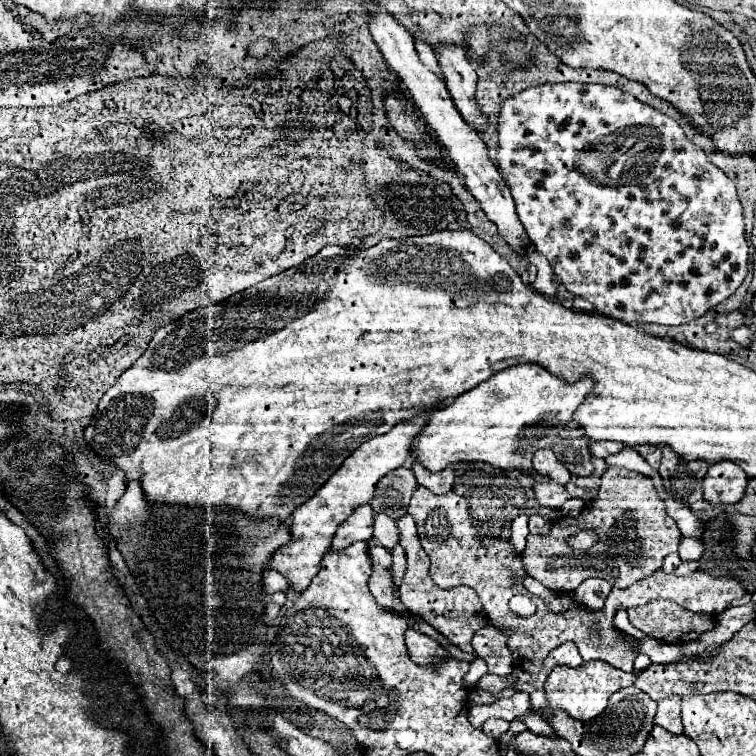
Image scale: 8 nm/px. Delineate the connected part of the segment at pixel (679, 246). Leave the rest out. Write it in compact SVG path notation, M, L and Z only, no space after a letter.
M546 83L524 89L522 93L504 101L500 109L498 143L500 151L496 155L496 161L502 169L506 185L512 191L518 219L524 225L530 241L550 261L558 281L564 283L570 293L588 299L600 313L624 323L646 321L662 325L682 325L716 307L720 301L730 297L744 281L748 271L748 243L744 239L742 205L738 201L734 183L706 159L706 153L684 135L674 119L638 101L630 93L624 93L612 85L596 83Z

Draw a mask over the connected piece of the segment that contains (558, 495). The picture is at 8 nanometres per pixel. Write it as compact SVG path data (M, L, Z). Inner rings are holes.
M554 481L536 483L534 495L542 507L562 507L570 499L566 487L560 483L554 483Z

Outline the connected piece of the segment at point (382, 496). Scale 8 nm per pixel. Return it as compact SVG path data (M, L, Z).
M398 467L384 475L380 483L376 485L376 497L370 499L370 505L380 511L384 507L406 507L414 489L416 489L416 477L410 469Z

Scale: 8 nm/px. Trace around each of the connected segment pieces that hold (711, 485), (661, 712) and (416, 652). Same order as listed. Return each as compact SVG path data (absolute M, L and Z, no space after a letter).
M730 461L714 463L704 477L704 499L712 505L716 503L736 503L742 499L746 489L746 473Z
M672 695L672 697L666 697L662 701L658 701L658 711L656 711L656 719L654 723L664 727L666 731L674 733L674 735L680 735L684 731L682 727L682 721L680 721L680 699L678 695Z
M414 629L406 631L406 647L408 647L410 659L420 665L428 665L442 657L448 657L448 653L444 651L444 647L438 641L430 639L428 635L422 635Z

